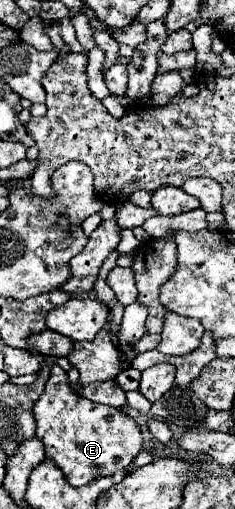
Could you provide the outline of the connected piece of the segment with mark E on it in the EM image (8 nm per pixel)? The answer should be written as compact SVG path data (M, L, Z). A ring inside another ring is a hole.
M53 366L45 392L33 406L33 414L37 420L37 438L45 446L45 456L63 470L65 480L75 488L127 468L141 452L143 438L139 426L129 416L119 414L117 408L95 404L73 394L67 374L59 366Z

